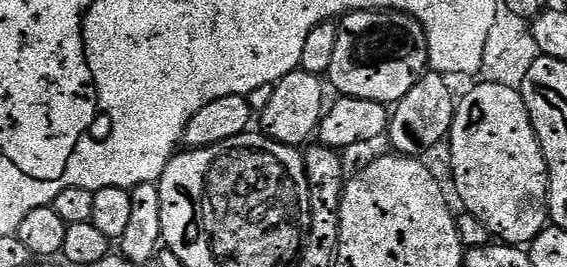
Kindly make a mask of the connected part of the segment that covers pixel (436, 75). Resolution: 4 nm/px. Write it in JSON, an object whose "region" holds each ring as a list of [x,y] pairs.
{"region":[[[433,70],[404,94],[404,98],[393,105],[392,117],[389,119],[388,139],[395,153],[404,156],[421,157],[421,152],[434,148],[445,141],[450,134],[450,127],[454,124],[456,111],[456,97],[451,88],[451,81],[442,73]]]}

